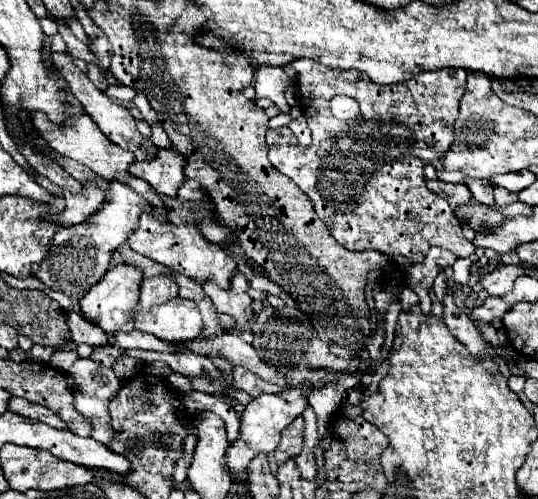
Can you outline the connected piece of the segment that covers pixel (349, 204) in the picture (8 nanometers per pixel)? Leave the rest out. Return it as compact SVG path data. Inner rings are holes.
M297 59L293 61L293 67L297 71L301 105L305 105L301 109L307 117L313 143L307 147L273 145L269 149L269 161L311 197L317 215L325 221L333 237L351 251L375 249L389 257L403 255L413 263L423 261L425 253L435 245L449 249L457 257L471 257L475 253L475 245L465 239L457 219L453 217L453 209L443 197L431 193L423 179L425 163L431 163L433 157L443 157L443 151L453 143L453 123L459 113L459 101L465 93L467 71L425 71L405 83L377 85L363 73L325 69L325 65L309 59ZM335 95L353 97L359 103L359 115L349 121L337 121L329 109L329 101Z

